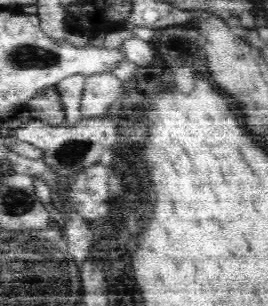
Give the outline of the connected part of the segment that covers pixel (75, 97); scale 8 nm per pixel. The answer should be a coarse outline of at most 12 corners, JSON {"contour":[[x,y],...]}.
{"contour":[[78,73],[56,84],[65,114],[62,124],[82,120],[80,101],[86,78]]}

